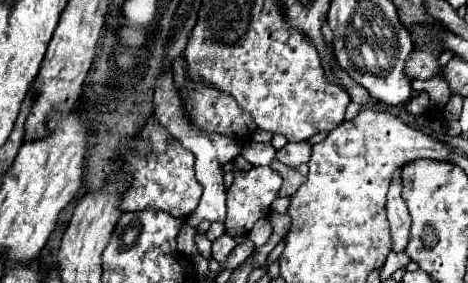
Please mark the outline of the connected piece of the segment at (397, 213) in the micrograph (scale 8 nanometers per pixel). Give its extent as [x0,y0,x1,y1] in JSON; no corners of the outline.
[388,168,410,252]

